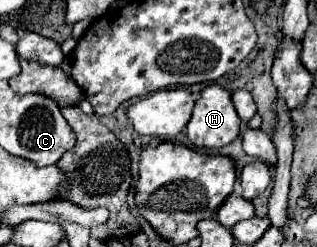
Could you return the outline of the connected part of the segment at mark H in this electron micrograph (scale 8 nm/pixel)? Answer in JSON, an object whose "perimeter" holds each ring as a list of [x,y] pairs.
{"perimeter":[[[219,84],[203,88],[187,124],[187,136],[197,148],[221,148],[239,136],[241,118],[231,102],[231,92]]]}

